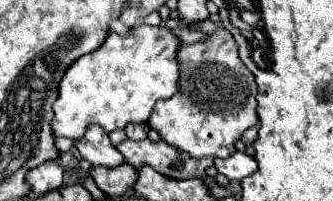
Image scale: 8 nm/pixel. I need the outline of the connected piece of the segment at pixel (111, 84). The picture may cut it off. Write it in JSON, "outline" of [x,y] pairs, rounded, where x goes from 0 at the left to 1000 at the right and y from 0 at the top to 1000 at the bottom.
{"outline":[[[420,119],[372,179],[336,159],[282,269],[234,289],[192,368],[174,498],[162,507],[162,677],[234,697],[264,617],[294,617],[336,657],[390,607],[438,607],[468,498],[517,488],[535,458],[535,229],[541,199],[498,129]]]}

